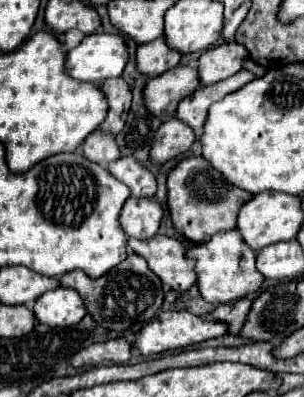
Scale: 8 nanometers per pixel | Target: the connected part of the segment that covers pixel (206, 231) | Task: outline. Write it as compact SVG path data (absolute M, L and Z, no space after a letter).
M187 156L183 158L167 176L167 206L173 220L175 230L191 242L203 244L215 232L233 230L237 222L239 208L247 204L253 194L231 186L203 156Z

